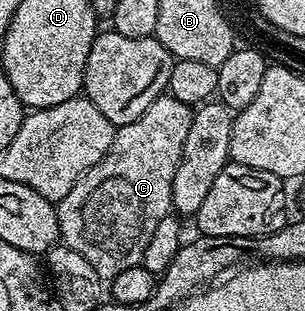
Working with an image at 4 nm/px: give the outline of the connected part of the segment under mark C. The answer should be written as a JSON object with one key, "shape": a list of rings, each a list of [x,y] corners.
{"shape":[[[171,95],[154,99],[134,123],[117,128],[107,155],[81,175],[61,201],[55,202],[60,241],[78,251],[101,279],[114,278],[126,267],[141,264],[154,227],[173,212],[172,184],[193,112],[193,106]]]}

